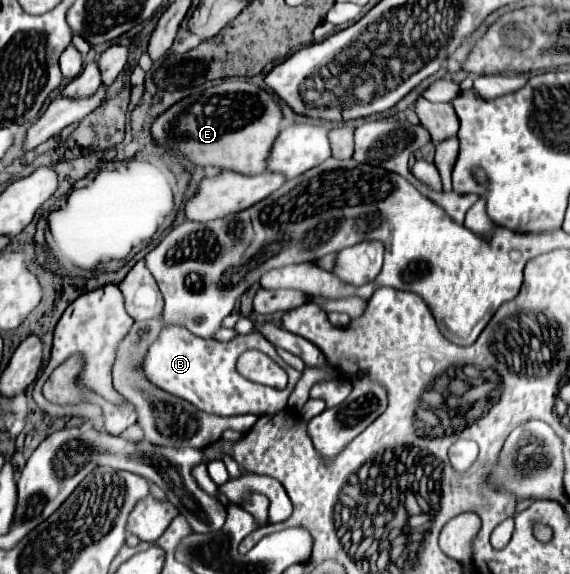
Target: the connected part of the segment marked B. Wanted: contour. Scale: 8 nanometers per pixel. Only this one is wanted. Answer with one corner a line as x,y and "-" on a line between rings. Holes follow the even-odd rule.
170,325
170,327
164,327
164,331
160,331
156,341
148,347
148,351
144,355
142,371
144,371
144,377
148,379
148,383
152,383
154,387
160,387
162,391
166,391
174,397
180,397
180,399
192,403
194,407
198,407
204,413
212,413
212,415
252,413
256,417
276,415
276,413
284,411
294,385
302,377
302,373
298,373
294,367
284,363
282,357
278,357
274,345
256,331
252,331
248,335
238,335
236,339
224,343
224,341
196,337
180,325
-
248,349
258,349
258,351
266,353
270,359
276,359
276,363
280,367
284,367
284,371
290,377
288,387
278,391
278,389
258,385
258,383
242,377
236,369
236,361
238,361
238,355

